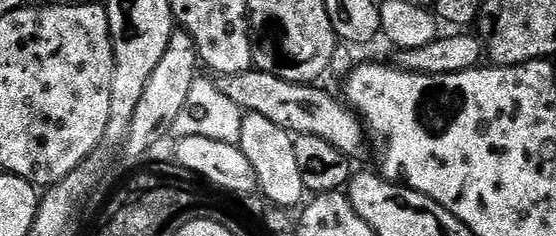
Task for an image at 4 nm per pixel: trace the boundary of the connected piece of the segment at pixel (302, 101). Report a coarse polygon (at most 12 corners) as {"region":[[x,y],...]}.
{"region":[[254,67],[221,95],[349,159],[369,142],[359,114],[323,87]]}

